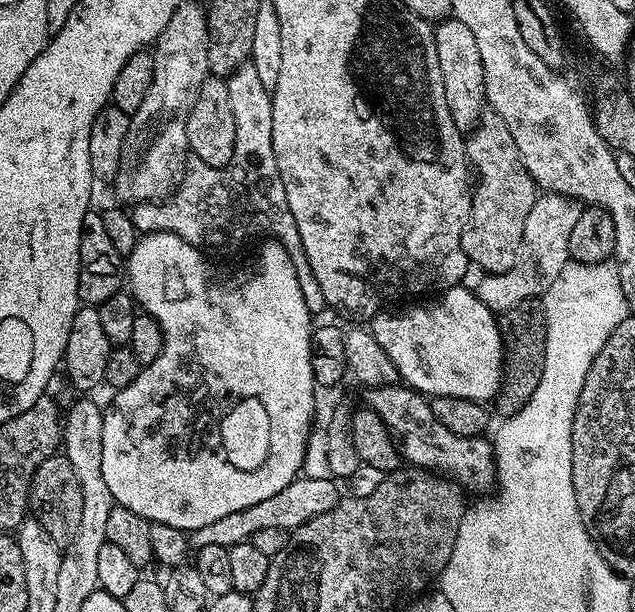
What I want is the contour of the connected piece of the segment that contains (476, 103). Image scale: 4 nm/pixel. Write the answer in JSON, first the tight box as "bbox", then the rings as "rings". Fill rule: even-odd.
{"bbox":[434,19,486,135],"rings":[[[446,19],[434,28],[435,55],[439,55],[439,71],[443,75],[443,95],[447,95],[447,111],[451,111],[451,119],[455,119],[455,127],[462,135],[468,135],[479,123],[482,113],[486,112],[485,84],[483,83],[483,59],[479,59],[479,46],[475,43],[475,35],[462,21]]]}

